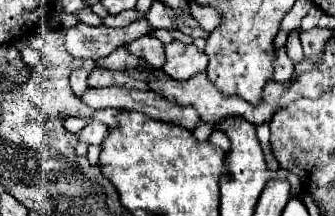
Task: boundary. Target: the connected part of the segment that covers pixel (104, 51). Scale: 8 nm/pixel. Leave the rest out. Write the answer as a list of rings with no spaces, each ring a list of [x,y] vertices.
[[[138,20],[126,28],[108,28],[104,24],[92,28],[86,24],[78,24],[74,28],[66,30],[64,48],[74,58],[92,58],[100,60],[106,58],[110,52],[114,52],[118,46],[128,44],[136,40],[138,36],[150,34],[152,26],[148,20]]]

